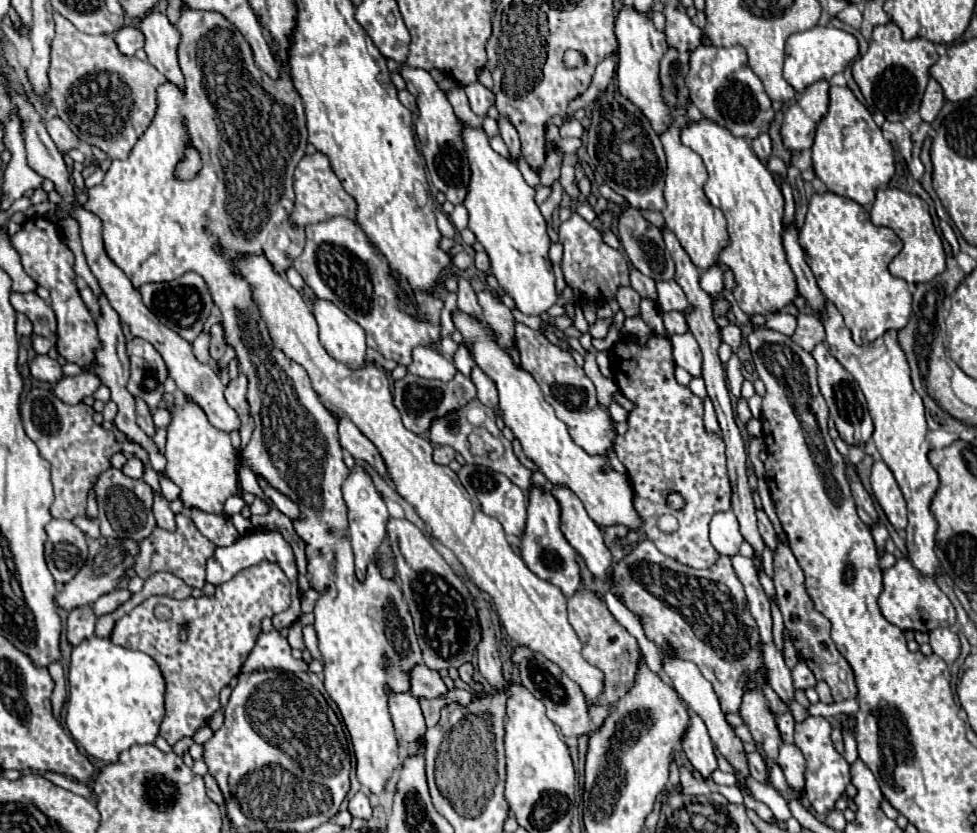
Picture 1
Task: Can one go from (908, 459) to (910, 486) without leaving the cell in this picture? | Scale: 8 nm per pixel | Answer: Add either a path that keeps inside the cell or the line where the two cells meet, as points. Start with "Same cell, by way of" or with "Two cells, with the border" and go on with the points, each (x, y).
Same cell, by way of (911, 470)

